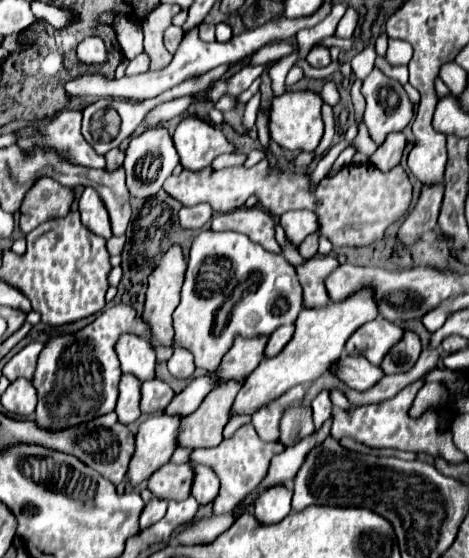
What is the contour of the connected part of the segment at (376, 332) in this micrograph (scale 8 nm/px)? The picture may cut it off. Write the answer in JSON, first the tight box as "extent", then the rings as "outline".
{"extent":[345,318,405,366],"outline":[[[377,318],[373,324],[365,324],[365,328],[357,328],[357,332],[353,332],[349,344],[345,344],[345,352],[349,356],[365,356],[371,364],[379,366],[389,348],[401,342],[403,334],[405,328],[397,326],[391,320]]]}

